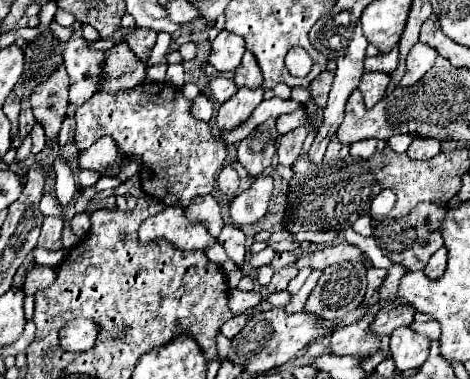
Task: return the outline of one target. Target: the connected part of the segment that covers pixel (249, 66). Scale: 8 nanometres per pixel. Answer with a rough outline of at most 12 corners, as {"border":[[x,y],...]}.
{"border":[[243,54],[233,80],[237,86],[261,86],[255,56]]}

